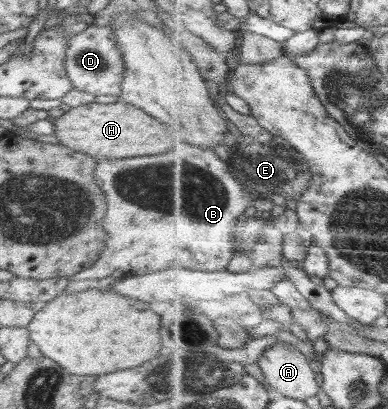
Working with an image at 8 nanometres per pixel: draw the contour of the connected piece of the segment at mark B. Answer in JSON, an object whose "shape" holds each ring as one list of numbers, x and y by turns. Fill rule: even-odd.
{"shape":[[186,144,184,150,182,150,182,146,176,146,176,150,170,150,170,152,160,154,160,156,136,156,136,158,124,158,124,160,97,160,97,162,98,164,94,168,94,177,97,178,100,186,102,186,101,189,104,191,107,206,106,216,103,218,103,227,107,236,106,248,100,254,100,258,94,262,94,266,73,274,70,277,70,282,106,278,107,276,112,276,116,270,120,270,127,275,150,274,166,270,166,268,191,268,208,272,227,270,228,264,232,262,232,258,236,254,234,250,234,238,236,238,234,228,236,228,238,220,242,219,244,212,248,212,248,208,253,206,255,196,238,182,238,178,234,177,234,174,231,172,230,164,224,162,212,147,208,149,206,147,194,146,194,144]]}

